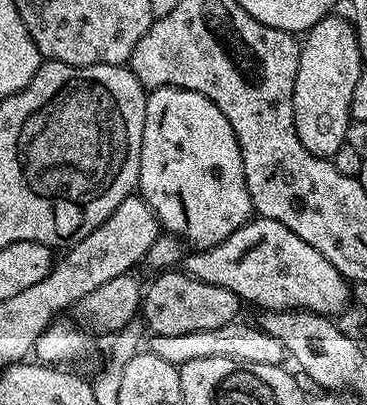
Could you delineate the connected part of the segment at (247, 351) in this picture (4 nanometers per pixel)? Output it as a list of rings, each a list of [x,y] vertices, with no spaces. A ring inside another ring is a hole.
[[[243,319],[225,323],[225,327],[213,327],[213,331],[189,331],[189,335],[169,335],[168,337],[150,338],[150,352],[161,355],[165,363],[180,366],[193,363],[193,359],[233,359],[237,363],[265,363],[283,365],[289,354],[281,339],[273,339],[258,324],[246,325]]]

